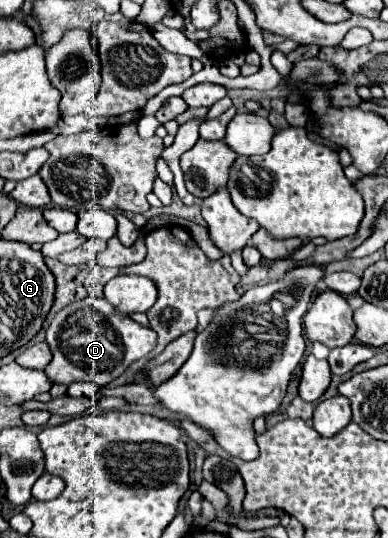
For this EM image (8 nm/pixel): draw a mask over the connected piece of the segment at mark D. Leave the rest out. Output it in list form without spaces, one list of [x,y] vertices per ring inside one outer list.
[[[84,298],[68,304],[54,316],[46,330],[46,342],[54,354],[46,366],[52,382],[72,384],[76,380],[90,380],[102,388],[156,346],[156,332],[140,326],[130,316],[122,316],[106,298]]]

